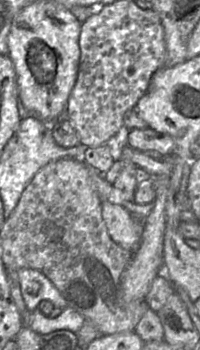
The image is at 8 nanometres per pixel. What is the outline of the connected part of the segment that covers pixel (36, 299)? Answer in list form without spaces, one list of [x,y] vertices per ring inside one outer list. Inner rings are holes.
[[[22,268],[18,271],[18,277],[22,298],[29,314],[44,300],[52,302],[55,308],[67,307],[67,301],[42,272],[32,268]]]

